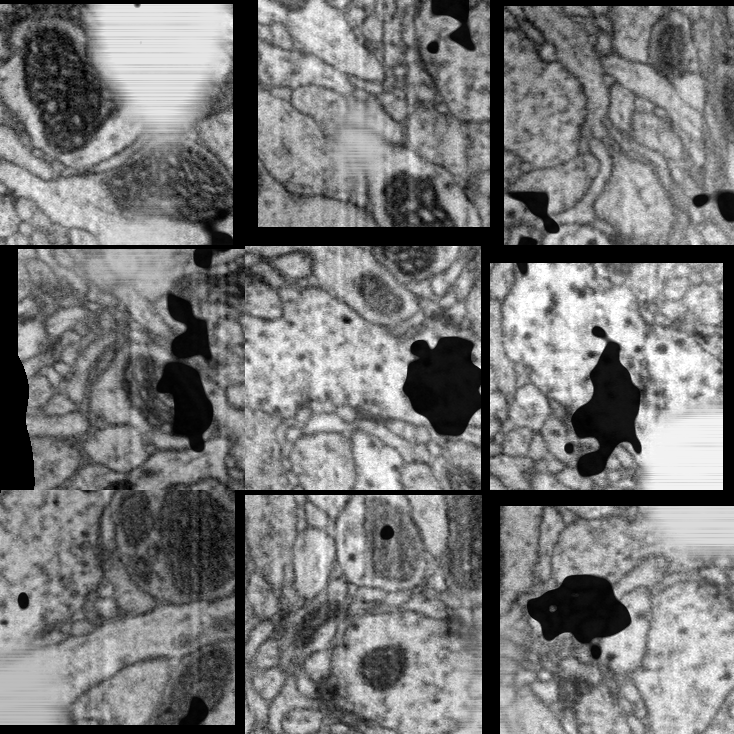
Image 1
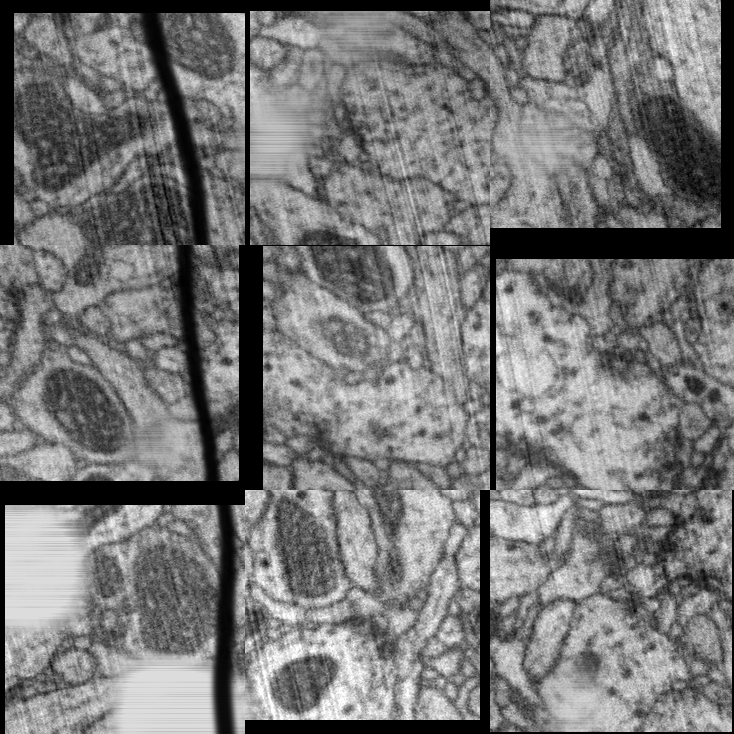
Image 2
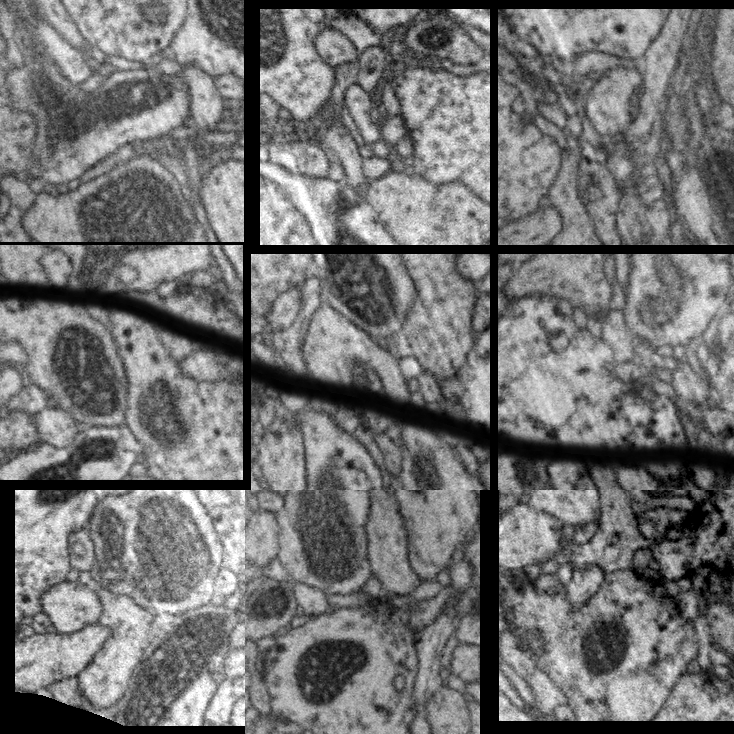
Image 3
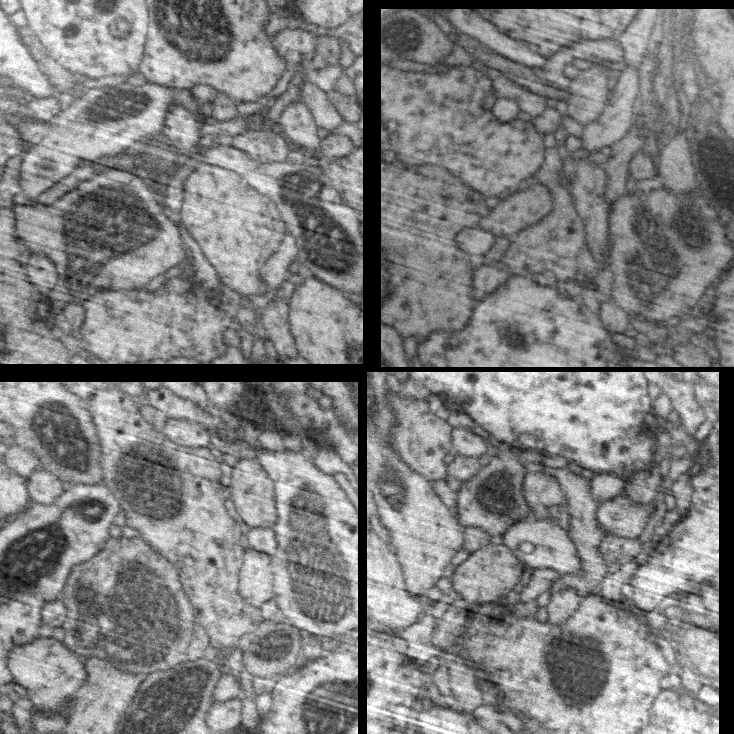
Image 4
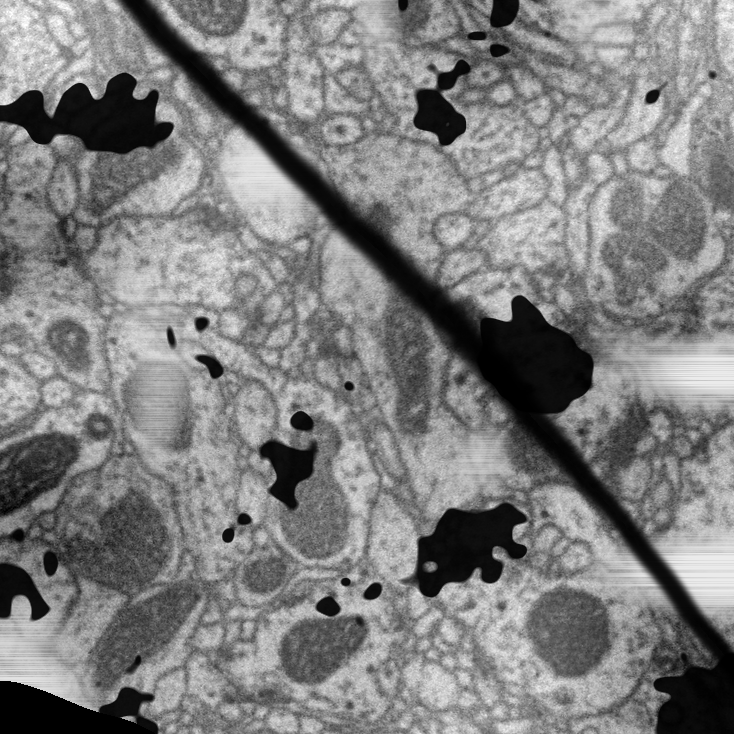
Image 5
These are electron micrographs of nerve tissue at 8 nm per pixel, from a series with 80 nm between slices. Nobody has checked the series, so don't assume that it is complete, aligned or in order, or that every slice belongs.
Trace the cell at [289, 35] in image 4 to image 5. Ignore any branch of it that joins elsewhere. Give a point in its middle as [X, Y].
[327, 28]

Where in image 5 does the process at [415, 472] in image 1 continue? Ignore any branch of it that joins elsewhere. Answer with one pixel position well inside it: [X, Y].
[394, 547]

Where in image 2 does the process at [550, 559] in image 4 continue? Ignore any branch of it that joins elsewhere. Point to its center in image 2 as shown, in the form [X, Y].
[532, 525]

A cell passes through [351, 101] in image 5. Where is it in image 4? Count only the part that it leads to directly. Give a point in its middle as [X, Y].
[326, 114]

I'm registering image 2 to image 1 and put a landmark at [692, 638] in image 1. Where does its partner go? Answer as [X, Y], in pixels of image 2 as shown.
[609, 654]

